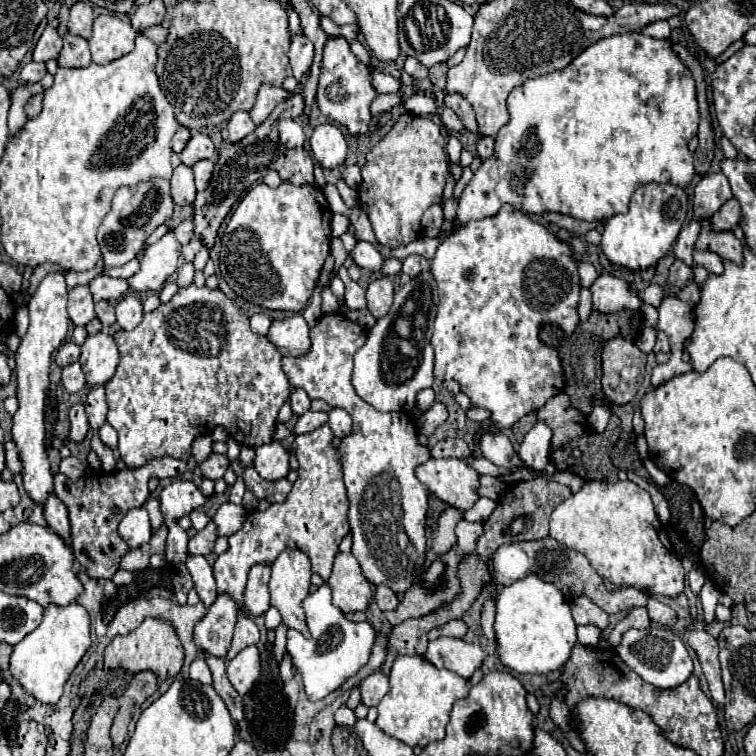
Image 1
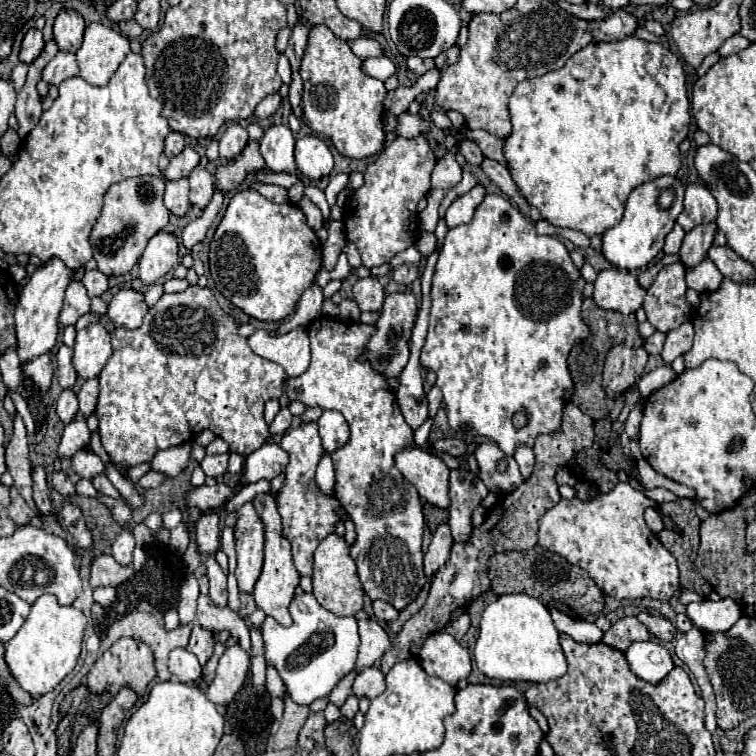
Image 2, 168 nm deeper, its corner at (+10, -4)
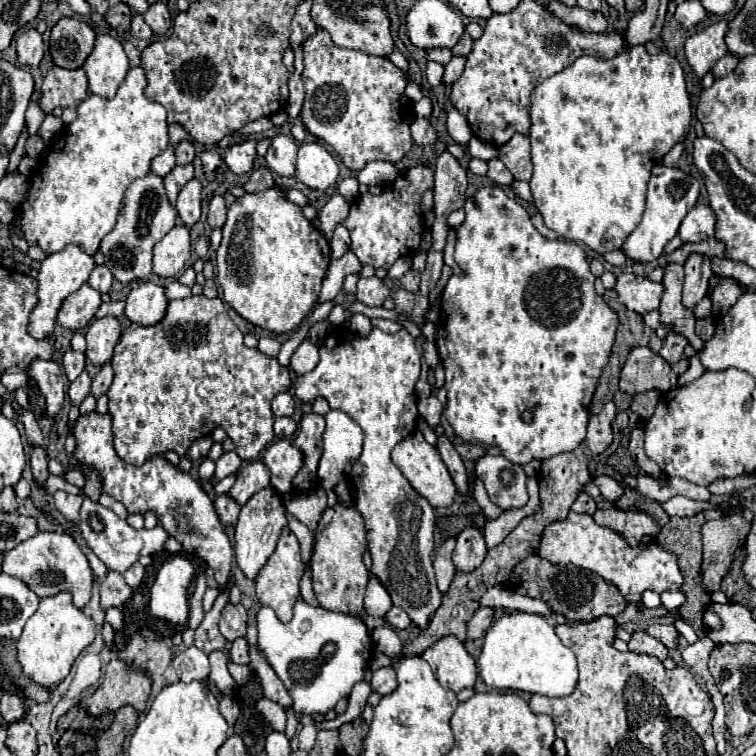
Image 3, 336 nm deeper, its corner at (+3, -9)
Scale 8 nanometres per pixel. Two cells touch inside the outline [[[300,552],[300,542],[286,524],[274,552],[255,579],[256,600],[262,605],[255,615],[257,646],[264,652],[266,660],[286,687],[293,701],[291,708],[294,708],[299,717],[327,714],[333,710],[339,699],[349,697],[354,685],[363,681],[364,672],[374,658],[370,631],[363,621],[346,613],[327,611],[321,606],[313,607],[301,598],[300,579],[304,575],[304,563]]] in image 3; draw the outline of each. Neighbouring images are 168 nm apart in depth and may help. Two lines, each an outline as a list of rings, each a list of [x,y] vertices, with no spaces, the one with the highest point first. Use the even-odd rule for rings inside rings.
[[[286,524],[282,529],[274,552],[272,552],[266,565],[264,565],[255,579],[256,600],[262,606],[272,608],[281,623],[290,622],[293,617],[294,604],[301,598],[300,579],[304,575],[304,563],[302,563],[300,552],[300,542],[298,542],[296,535],[292,533],[292,530]]]
[[[299,598],[293,608],[293,617],[289,623],[281,623],[270,607],[261,606],[256,613],[257,646],[276,675],[288,691],[296,716],[327,714],[334,709],[339,699],[347,698],[356,683],[363,681],[364,672],[374,658],[373,642],[368,627],[352,615],[327,611],[321,606],[313,607]]]

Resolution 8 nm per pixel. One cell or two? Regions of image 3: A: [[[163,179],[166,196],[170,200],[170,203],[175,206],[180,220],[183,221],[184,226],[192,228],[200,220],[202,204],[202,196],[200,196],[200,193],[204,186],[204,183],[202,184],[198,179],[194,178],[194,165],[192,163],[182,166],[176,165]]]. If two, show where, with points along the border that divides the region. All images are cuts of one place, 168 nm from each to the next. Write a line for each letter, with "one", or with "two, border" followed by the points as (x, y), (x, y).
A: two, border (195, 178), (192, 178), (177, 193), (175, 205)

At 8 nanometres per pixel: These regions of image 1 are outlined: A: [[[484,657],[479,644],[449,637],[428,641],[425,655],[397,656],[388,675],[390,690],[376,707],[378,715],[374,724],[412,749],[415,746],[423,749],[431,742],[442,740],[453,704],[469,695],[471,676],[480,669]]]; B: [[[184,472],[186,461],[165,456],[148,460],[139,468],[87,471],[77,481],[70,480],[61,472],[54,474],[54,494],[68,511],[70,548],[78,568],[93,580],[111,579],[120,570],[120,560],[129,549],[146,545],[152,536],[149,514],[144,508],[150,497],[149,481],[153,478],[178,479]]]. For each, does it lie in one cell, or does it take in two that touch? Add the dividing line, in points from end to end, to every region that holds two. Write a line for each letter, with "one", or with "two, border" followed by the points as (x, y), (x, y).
A: two, border (423, 656), (436, 667), (449, 669), (469, 679)
B: two, border (143, 506), (132, 507), (120, 519), (117, 525), (117, 532), (130, 548)

